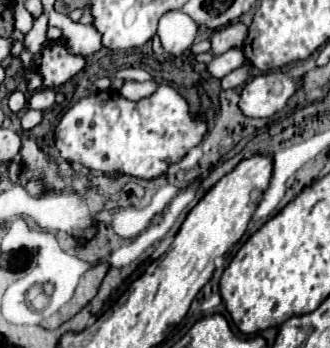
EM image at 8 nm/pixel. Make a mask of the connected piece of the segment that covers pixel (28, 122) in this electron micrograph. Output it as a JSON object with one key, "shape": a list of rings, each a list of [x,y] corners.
{"shape":[[[27,110],[21,116],[21,128],[23,130],[31,130],[31,128],[35,128],[41,122],[41,118],[43,118],[43,112],[39,112],[39,110]]]}

